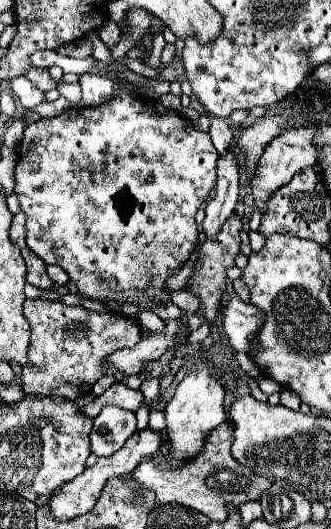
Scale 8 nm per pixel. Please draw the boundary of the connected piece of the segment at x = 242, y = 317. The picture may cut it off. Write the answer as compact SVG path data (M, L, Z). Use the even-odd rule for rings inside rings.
M232 295L222 309L222 327L236 351L250 351L248 337L252 337L264 321L264 315L258 307L244 303L238 295Z

